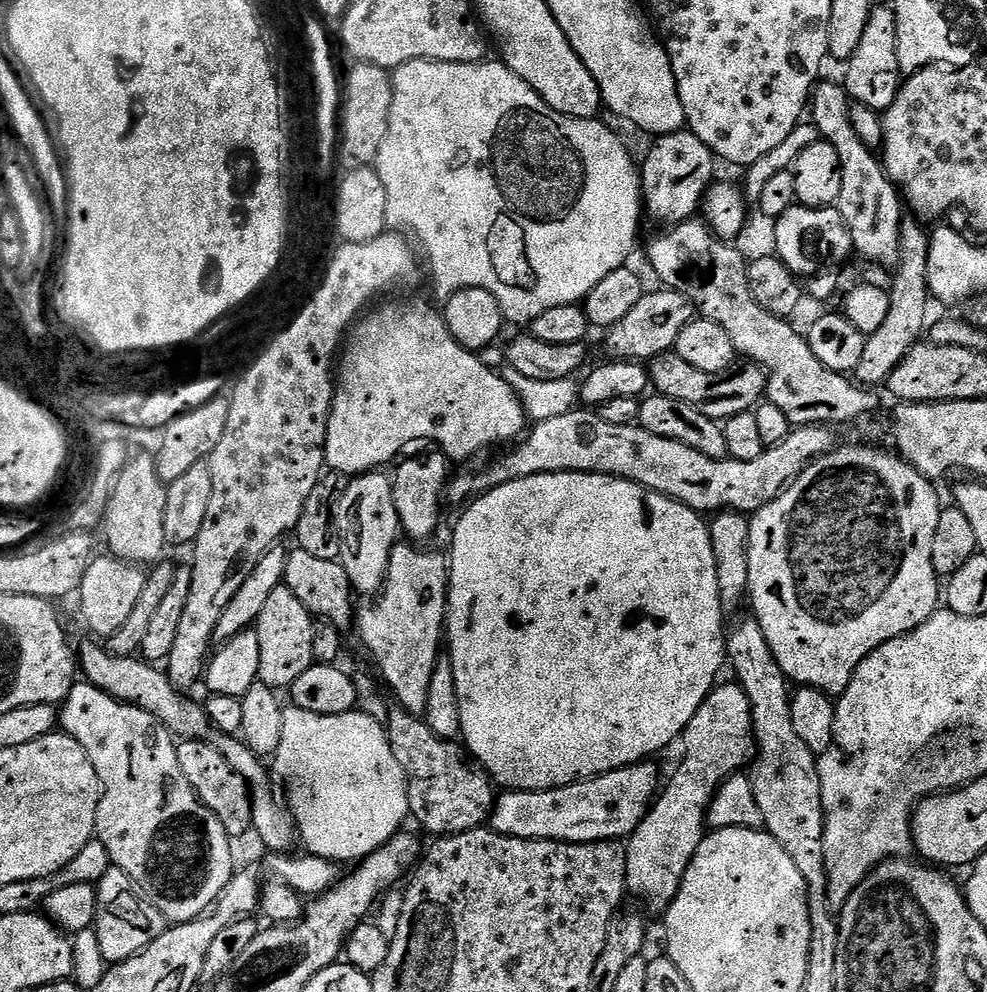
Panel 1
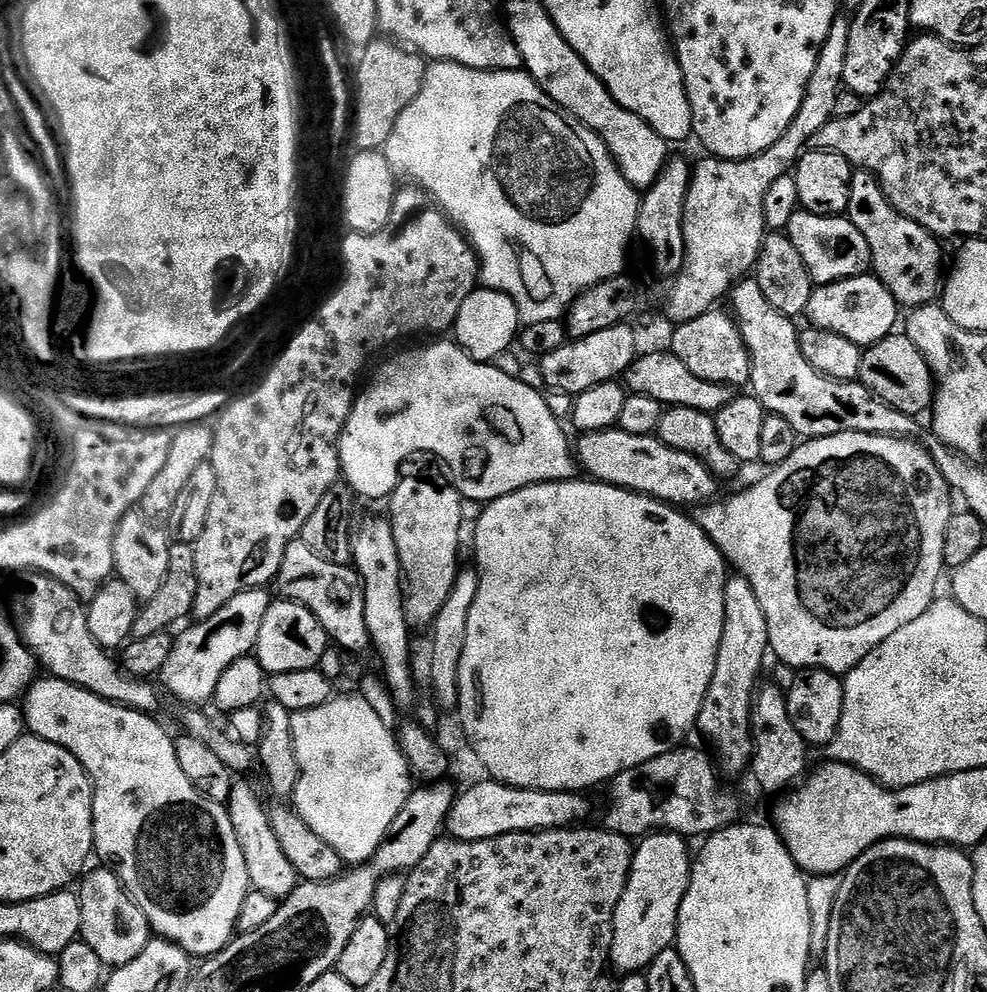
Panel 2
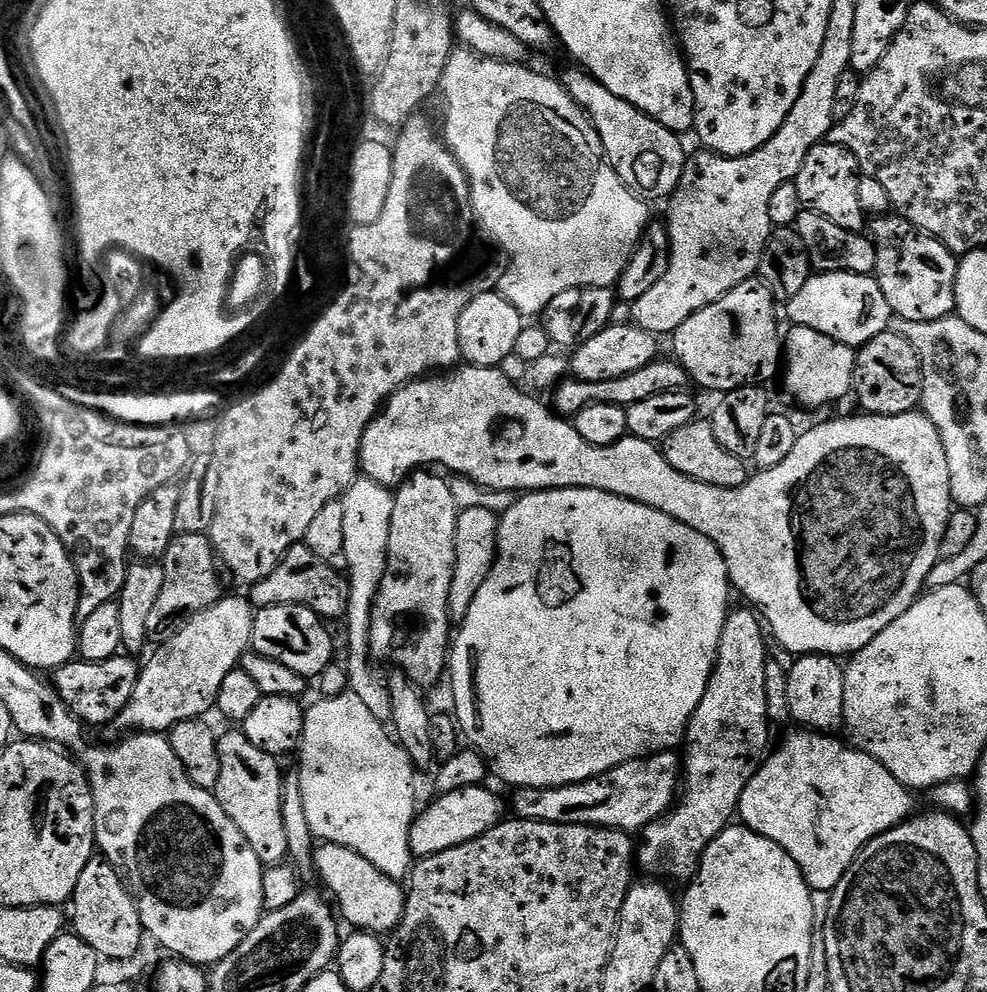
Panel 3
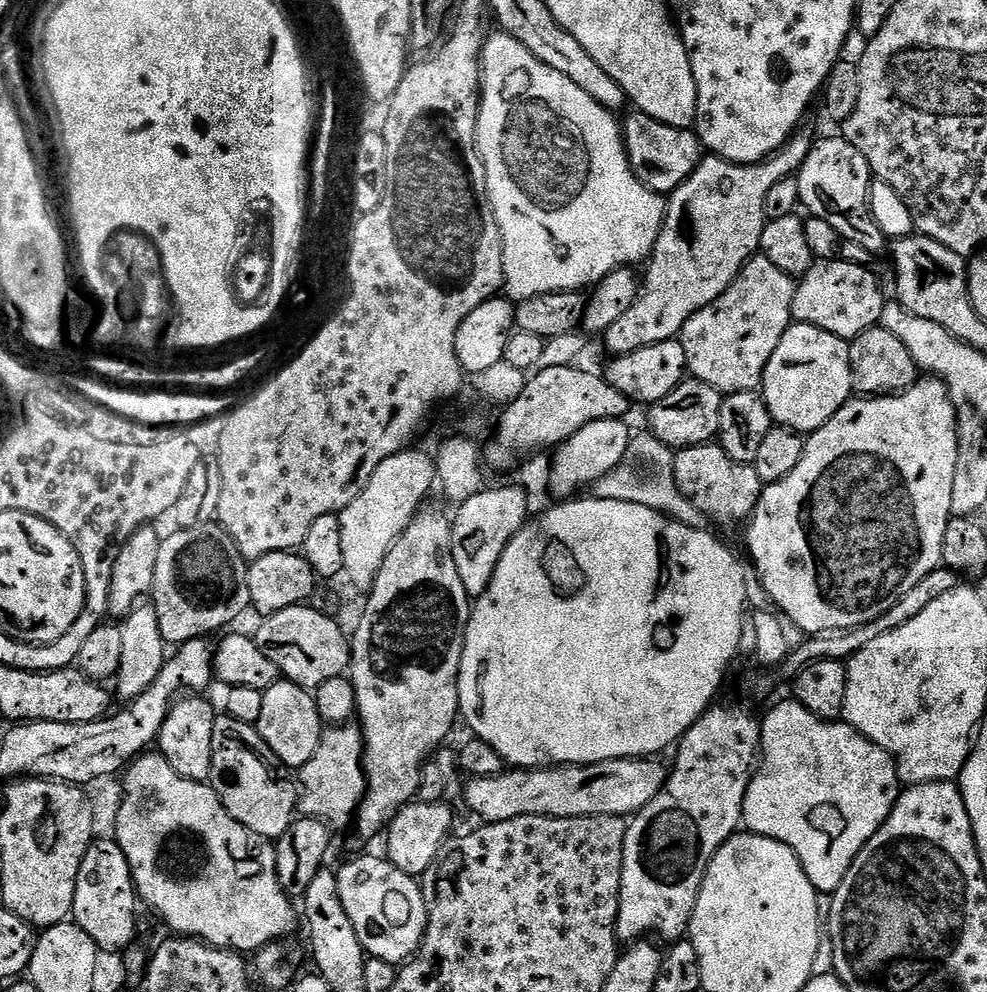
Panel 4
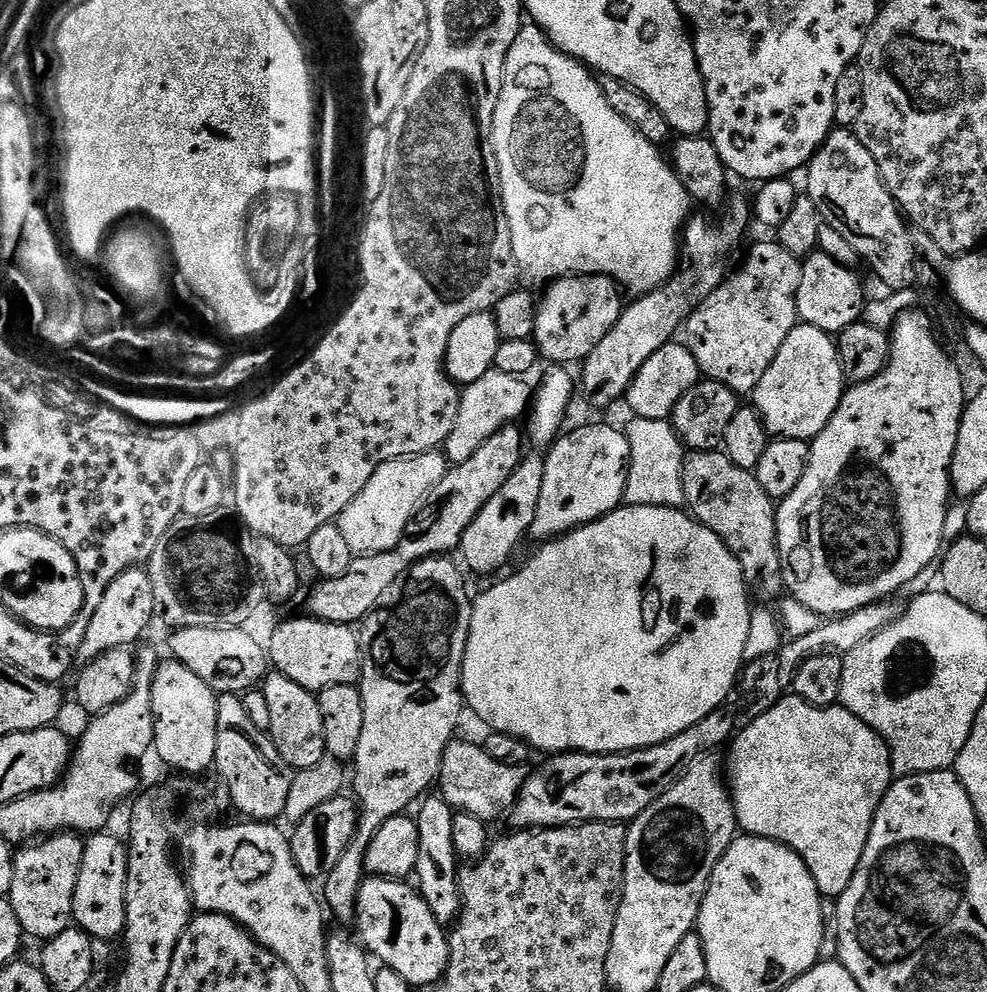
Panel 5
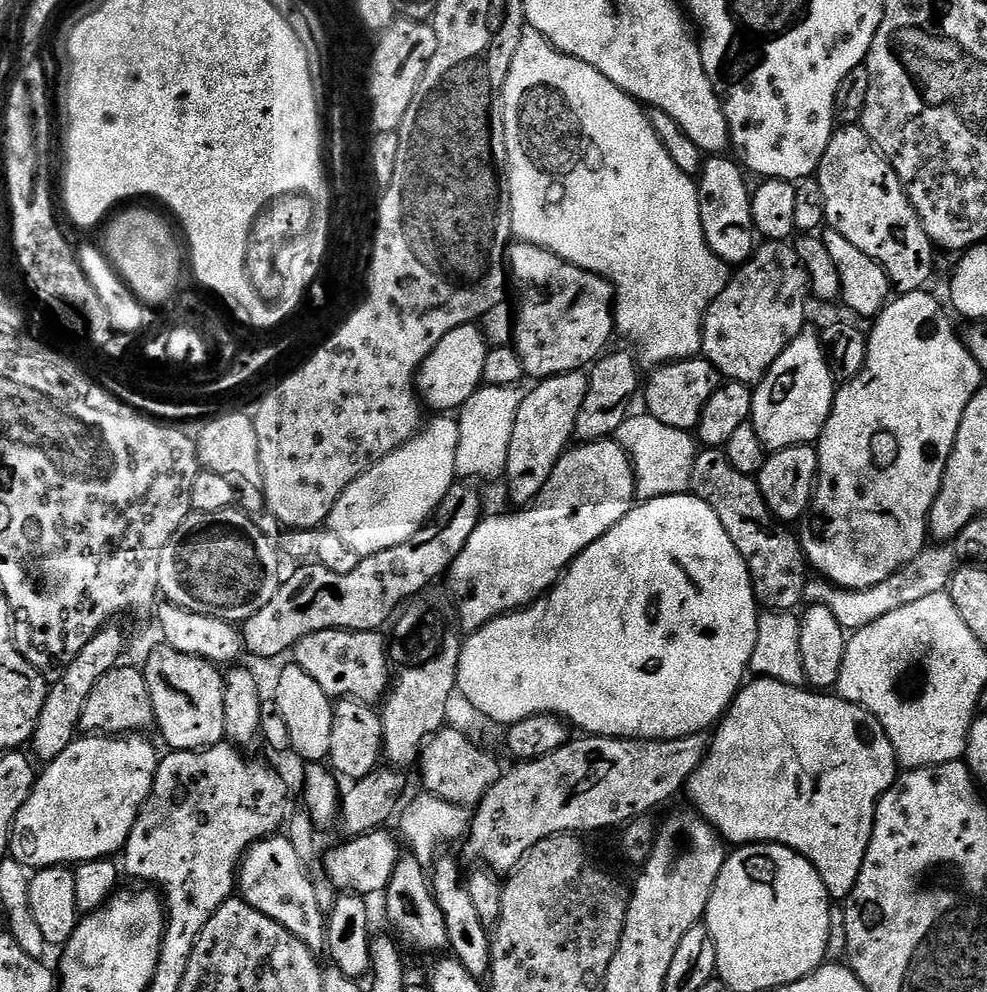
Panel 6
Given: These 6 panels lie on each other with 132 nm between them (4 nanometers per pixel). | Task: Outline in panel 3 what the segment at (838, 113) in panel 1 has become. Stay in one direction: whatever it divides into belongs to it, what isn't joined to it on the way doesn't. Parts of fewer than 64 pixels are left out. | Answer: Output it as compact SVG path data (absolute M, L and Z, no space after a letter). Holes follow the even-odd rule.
M898 215L880 216L870 224L870 239L876 245L875 277L890 302L893 313L910 322L934 322L956 312L956 275L960 260L938 238L915 228Z

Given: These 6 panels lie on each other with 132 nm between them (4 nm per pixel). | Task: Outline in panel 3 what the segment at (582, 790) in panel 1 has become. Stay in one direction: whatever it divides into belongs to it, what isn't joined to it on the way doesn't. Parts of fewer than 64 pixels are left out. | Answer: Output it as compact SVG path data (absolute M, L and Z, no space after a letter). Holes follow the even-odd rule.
M488 786L459 788L445 796L437 795L435 799L436 801L425 812L423 809L412 821L410 846L413 857L423 858L442 854L442 850L462 846L462 842L470 842L486 834L506 816L503 802L488 789Z

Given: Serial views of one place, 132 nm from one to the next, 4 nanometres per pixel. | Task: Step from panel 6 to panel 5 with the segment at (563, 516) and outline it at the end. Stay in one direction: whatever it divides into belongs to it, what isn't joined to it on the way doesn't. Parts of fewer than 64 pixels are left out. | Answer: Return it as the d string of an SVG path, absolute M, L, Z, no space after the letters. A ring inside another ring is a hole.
M584 424L573 432L565 431L544 456L542 494L532 523L531 539L536 539L536 542L554 540L557 536L565 536L568 532L581 528L583 524L600 520L606 514L615 512L625 503L624 491L627 488L630 458L630 442L620 428L611 428L608 424Z

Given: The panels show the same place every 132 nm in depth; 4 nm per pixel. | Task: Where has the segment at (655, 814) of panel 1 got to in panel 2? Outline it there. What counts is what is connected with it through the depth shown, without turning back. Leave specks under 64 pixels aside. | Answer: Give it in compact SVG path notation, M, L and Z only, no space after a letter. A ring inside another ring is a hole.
M657 830L648 833L635 845L628 881L612 915L610 964L617 968L617 973L644 972L655 956L675 945L678 914L682 906L682 898L690 886L694 863L693 857L691 855L688 857L688 844L689 841L676 832Z

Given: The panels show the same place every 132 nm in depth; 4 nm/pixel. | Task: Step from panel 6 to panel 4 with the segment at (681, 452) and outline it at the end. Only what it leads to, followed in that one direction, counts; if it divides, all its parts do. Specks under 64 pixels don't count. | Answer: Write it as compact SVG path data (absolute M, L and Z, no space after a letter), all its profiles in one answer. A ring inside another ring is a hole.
M650 432L635 433L631 443L628 444L628 452L623 463L610 474L603 475L602 478L596 480L595 484L589 487L589 497L596 500L634 502L646 505L648 509L663 512L673 520L690 525L692 529L707 531L711 527L712 521L689 499L686 499L676 485L672 470L673 455L673 451Z

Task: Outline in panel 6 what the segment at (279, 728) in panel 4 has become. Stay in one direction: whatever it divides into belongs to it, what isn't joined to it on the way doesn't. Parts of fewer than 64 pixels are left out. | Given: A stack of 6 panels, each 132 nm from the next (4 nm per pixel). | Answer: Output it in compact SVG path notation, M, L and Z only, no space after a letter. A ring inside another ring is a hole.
M288 662L276 680L274 699L282 714L282 722L286 722L286 730L290 734L291 751L297 752L304 762L327 761L330 734L334 731L333 697L324 693L322 686L318 686L318 682L314 682L314 678L306 674L306 670L302 670L294 662Z

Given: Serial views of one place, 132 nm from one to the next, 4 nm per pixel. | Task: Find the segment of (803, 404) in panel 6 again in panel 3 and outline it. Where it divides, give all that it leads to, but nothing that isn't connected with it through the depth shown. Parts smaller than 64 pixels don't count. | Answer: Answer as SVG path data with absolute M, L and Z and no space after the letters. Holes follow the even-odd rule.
M793 327L792 333L787 333L786 339L782 344L782 376L784 372L784 388L797 400L800 404L805 404L808 408L824 408L827 404L836 404L844 395L851 393L854 388L854 381L856 378L856 352L853 349L848 348L842 342L838 342L834 338L826 338L826 334L818 334L818 330L810 330L809 328Z

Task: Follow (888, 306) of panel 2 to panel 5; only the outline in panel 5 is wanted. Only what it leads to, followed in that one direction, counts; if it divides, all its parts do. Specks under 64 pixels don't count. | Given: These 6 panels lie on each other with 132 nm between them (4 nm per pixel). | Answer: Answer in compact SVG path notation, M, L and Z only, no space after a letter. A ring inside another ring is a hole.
M817 250L801 263L802 282L798 282L796 305L803 323L829 334L838 334L846 326L861 323L866 295L858 277L847 264L840 264L822 250Z

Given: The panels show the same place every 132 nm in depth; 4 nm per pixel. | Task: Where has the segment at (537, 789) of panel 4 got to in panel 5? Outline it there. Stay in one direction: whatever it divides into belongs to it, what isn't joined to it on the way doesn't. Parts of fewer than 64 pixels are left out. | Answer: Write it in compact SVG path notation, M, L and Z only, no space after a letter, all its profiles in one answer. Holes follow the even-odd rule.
M453 739L449 744L440 767L438 792L444 801L457 813L472 815L476 819L492 822L499 816L507 817L511 813L516 799L524 786L526 772L518 766L506 766L494 758L479 743Z

